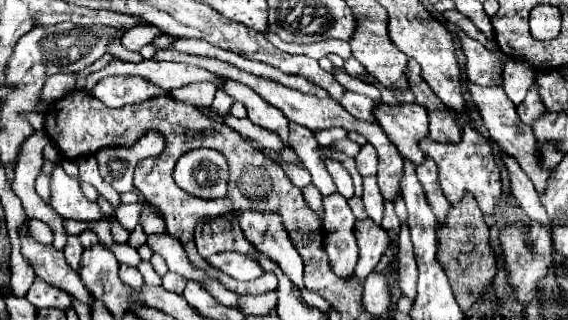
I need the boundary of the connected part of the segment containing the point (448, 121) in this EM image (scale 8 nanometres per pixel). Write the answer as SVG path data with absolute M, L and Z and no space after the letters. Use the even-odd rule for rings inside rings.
M408 59L406 75L412 87L412 93L416 97L416 103L422 107L428 107L428 119L430 119L430 137L434 141L458 141L460 139L460 127L456 121L456 115L452 109L448 109L432 91L426 91L428 85L420 75L420 65L414 59Z

